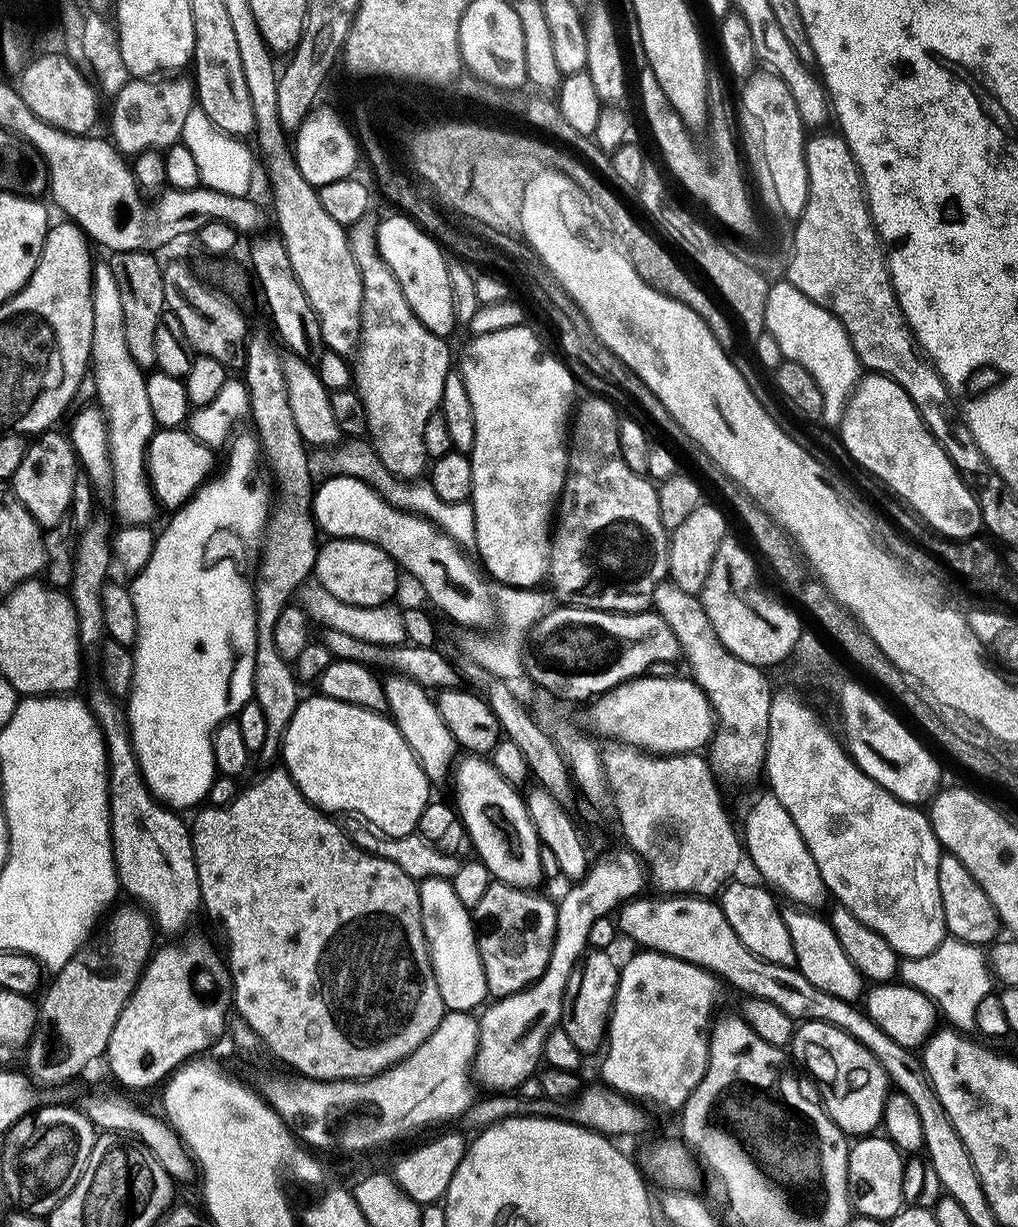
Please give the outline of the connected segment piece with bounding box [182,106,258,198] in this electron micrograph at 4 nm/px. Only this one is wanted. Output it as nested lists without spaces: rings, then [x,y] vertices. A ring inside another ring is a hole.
[[[198,106],[193,108],[190,118],[186,118],[186,130],[182,147],[194,154],[194,162],[198,162],[198,174],[203,187],[227,196],[247,197],[252,188],[252,179],[256,176],[258,156],[247,148],[243,139],[227,136]]]

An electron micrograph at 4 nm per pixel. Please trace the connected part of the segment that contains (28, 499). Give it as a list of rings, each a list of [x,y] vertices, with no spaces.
[[[46,432],[29,447],[22,466],[15,472],[10,484],[19,501],[26,506],[27,512],[46,530],[59,527],[69,517],[75,483],[80,475],[76,449],[71,439],[59,432]]]

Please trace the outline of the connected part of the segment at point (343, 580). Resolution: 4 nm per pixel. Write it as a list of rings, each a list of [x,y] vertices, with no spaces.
[[[332,538],[320,549],[314,576],[319,587],[334,594],[334,598],[342,598],[342,602],[350,602],[350,606],[377,608],[395,601],[402,569],[392,561],[392,556],[386,554],[386,550],[382,550],[377,544],[367,544],[365,540]]]

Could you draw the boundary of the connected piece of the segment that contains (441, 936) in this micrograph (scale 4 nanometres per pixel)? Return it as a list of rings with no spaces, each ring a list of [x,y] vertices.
[[[451,880],[423,881],[420,884],[420,897],[422,926],[426,930],[426,942],[434,966],[434,978],[438,978],[438,990],[442,990],[445,1009],[448,1012],[471,1013],[483,1009],[489,1003],[490,993],[473,909],[462,906]]]

